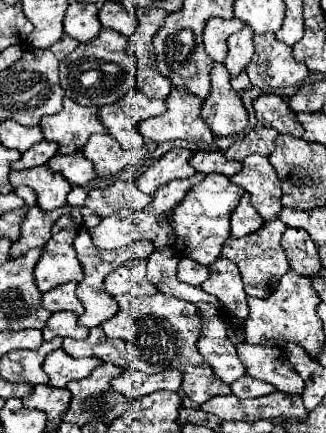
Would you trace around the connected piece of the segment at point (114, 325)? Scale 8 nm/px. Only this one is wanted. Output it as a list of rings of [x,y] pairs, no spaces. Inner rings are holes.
[[[156,293],[154,297],[144,299],[118,295],[116,301],[120,303],[118,313],[112,319],[104,321],[100,327],[104,329],[106,337],[126,339],[128,343],[136,343],[140,349],[144,349],[144,353],[140,353],[140,359],[136,361],[136,369],[144,373],[158,373],[168,367],[178,369],[184,375],[184,393],[198,405],[216,395],[230,393],[230,385],[220,381],[220,377],[212,371],[212,367],[196,347],[204,319],[200,317],[200,311],[194,303],[176,299],[166,293]]]

